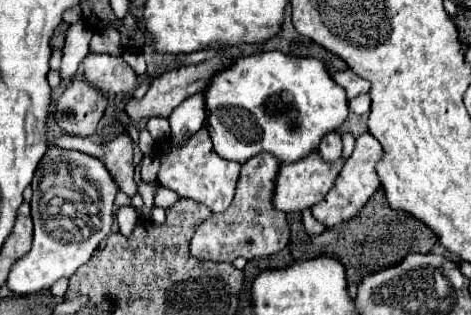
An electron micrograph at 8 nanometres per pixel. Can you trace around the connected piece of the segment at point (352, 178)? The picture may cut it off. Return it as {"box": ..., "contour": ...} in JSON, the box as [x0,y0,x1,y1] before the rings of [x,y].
{"box":[311,131,381,227],"contour":[[[367,131],[363,135],[357,137],[357,143],[355,143],[355,151],[353,155],[345,161],[341,173],[337,175],[337,181],[333,185],[333,189],[317,203],[311,207],[311,213],[313,217],[325,225],[325,227],[335,227],[343,221],[349,221],[351,217],[355,217],[359,213],[359,209],[371,199],[371,195],[379,189],[379,177],[377,177],[377,171],[375,171],[375,165],[377,161],[381,159],[381,143]]]}

